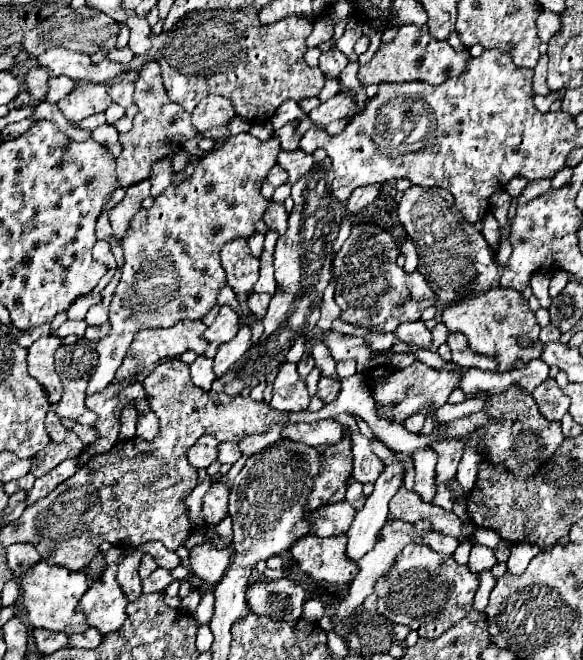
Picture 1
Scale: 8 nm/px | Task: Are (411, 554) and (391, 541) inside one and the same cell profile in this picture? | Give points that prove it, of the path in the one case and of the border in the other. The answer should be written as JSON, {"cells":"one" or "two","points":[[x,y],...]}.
{"cells":"two","points":[[373,593],[376,581],[392,567],[398,553],[407,544],[423,543]]}

